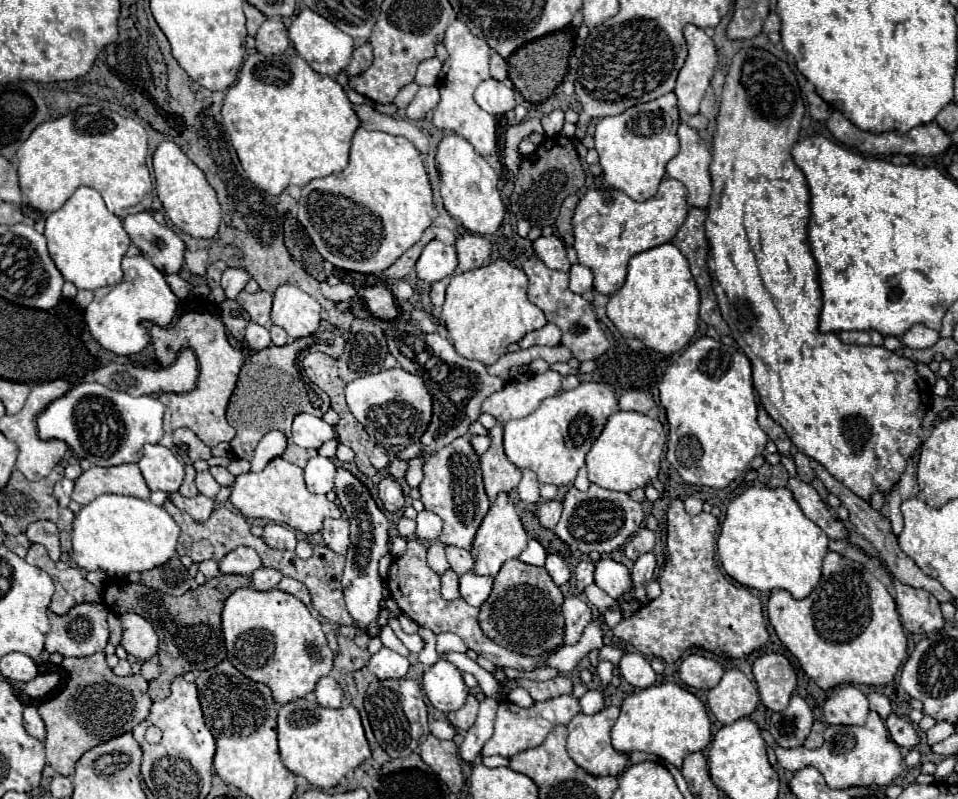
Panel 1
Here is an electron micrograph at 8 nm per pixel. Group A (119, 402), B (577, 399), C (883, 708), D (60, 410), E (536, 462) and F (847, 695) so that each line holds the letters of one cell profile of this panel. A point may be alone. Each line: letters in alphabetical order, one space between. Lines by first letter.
A D
B E
C
F

